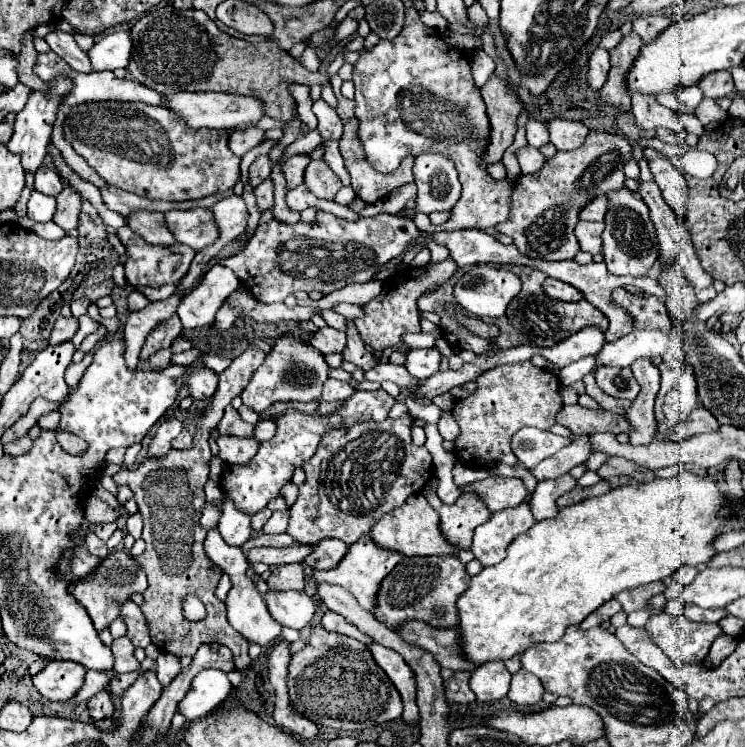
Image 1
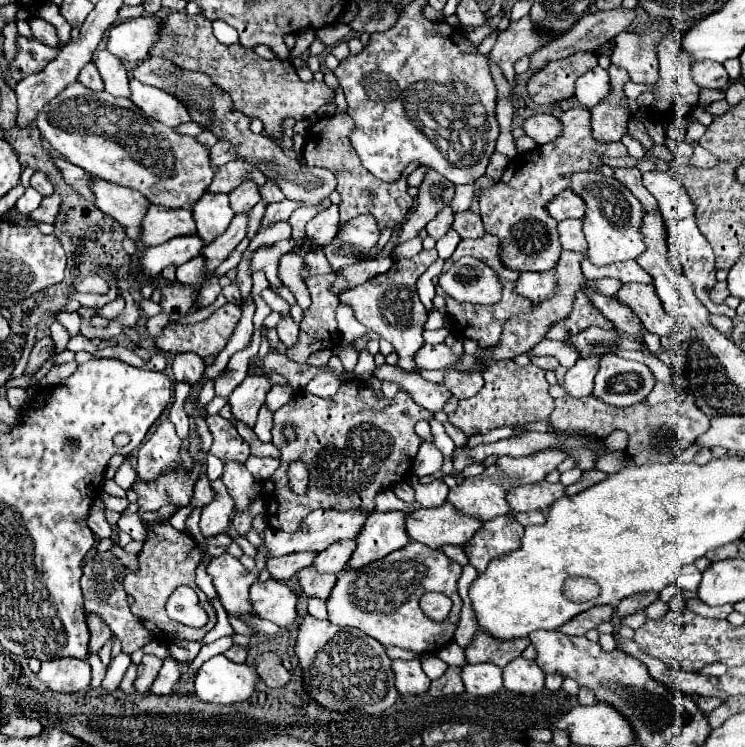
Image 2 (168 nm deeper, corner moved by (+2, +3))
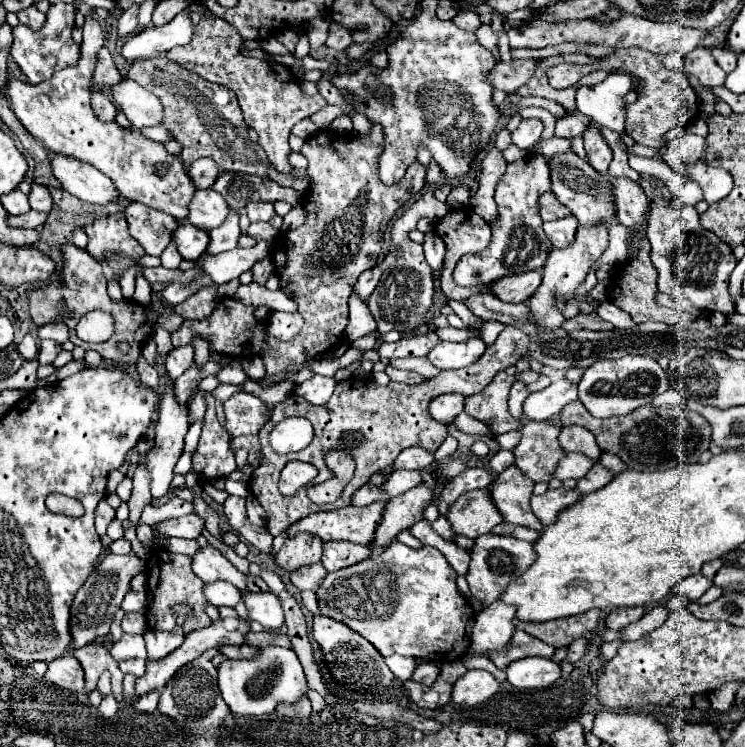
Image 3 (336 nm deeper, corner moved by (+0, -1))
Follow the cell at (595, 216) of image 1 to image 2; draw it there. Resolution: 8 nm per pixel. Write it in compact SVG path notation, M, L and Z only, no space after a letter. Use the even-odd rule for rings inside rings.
M566 188L548 204L548 214L552 214L552 218L556 218L558 222L566 218L582 218L584 204L576 194L572 194L572 190Z

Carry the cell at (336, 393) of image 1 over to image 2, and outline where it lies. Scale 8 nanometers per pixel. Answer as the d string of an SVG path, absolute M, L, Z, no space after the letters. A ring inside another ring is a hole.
M320 372L312 378L312 382L306 384L306 390L320 398L328 398L328 396L336 394L338 388L340 388L340 380L330 372Z

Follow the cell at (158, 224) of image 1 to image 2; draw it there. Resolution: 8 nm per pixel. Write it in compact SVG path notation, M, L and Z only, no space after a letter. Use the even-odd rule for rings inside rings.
M96 176L90 178L88 186L96 198L94 204L104 214L118 220L124 226L128 238L140 240L140 222L144 218L144 210L148 206L148 200L132 188L124 188L124 186L118 186L114 182L106 182Z

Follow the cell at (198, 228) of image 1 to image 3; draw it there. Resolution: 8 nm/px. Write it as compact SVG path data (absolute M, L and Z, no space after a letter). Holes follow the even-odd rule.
M140 202L128 204L126 220L130 234L142 244L142 248L150 256L160 256L162 250L168 246L168 238L178 228L178 220Z

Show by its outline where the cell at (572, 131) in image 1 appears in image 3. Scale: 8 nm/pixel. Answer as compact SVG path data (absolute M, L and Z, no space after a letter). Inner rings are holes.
M538 118L522 120L520 126L512 132L512 144L516 144L522 150L528 150L530 146L534 146L540 140L542 130L544 130L542 120L538 120Z

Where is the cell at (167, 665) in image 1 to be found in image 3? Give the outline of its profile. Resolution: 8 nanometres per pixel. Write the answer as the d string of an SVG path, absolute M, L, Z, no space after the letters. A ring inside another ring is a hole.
M152 690L150 694L144 694L144 696L140 696L138 698L138 702L134 704L134 708L136 710L144 710L144 708L148 708L148 710L156 710L156 706L158 706L158 698L160 698L160 690Z

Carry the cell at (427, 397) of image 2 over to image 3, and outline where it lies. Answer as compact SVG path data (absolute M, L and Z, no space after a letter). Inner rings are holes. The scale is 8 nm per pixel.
M442 394L434 398L428 406L428 412L434 420L450 424L454 416L458 416L464 408L464 396L462 394Z

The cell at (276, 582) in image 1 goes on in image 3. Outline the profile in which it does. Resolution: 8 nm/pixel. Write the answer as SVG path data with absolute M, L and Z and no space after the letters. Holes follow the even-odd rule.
M298 534L296 538L288 538L280 552L276 554L276 564L286 570L294 572L300 566L310 566L316 564L322 556L322 542L320 538L312 534Z

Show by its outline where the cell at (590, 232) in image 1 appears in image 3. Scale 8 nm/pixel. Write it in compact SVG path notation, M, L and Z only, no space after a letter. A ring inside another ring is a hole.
M574 216L554 220L554 222L544 222L544 232L550 238L550 242L554 244L554 248L570 246L570 242L574 242L576 228L578 228L578 220Z

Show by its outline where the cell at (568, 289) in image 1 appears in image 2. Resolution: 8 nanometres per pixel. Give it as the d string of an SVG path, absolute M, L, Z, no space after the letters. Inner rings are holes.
M520 272L514 292L528 298L530 302L542 302L554 294L554 274L552 272Z

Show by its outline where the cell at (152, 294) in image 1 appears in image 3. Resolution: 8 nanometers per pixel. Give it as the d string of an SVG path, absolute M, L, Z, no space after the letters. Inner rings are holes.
M170 244L164 252L162 252L162 256L160 256L160 260L162 260L162 266L164 268L178 268L180 266L180 262L182 262L182 256L178 254L178 250L174 248L174 244Z

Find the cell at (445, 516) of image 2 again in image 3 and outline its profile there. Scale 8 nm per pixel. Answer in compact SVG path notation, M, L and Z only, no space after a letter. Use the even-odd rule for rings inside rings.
M486 488L462 494L450 506L446 518L452 526L452 534L466 538L478 538L502 522L502 516L494 508Z

